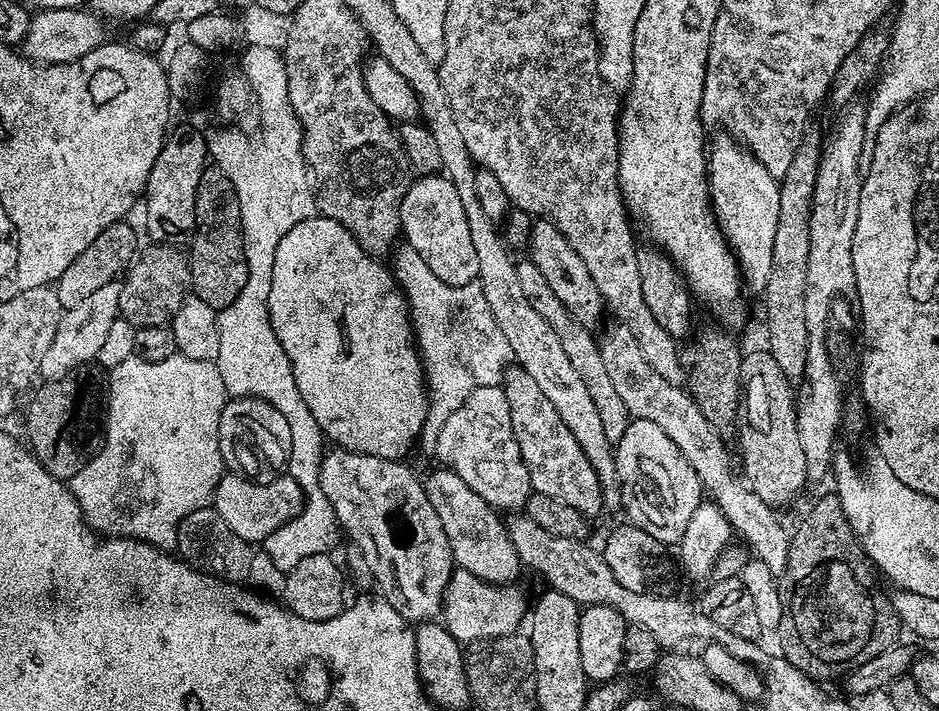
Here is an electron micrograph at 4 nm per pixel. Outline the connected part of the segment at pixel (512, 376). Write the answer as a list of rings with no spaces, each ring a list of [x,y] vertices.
[[[519,366],[509,367],[504,373],[502,387],[506,402],[510,402],[510,422],[514,426],[514,438],[518,442],[522,462],[526,462],[526,470],[530,470],[533,493],[558,498],[558,502],[574,506],[574,510],[589,518],[595,518],[600,511],[605,511],[604,488],[598,474],[594,466],[590,466],[590,458],[582,454],[578,438],[570,434],[570,426],[562,422],[562,414],[554,410],[554,402],[542,394],[534,378],[530,378],[530,374]]]

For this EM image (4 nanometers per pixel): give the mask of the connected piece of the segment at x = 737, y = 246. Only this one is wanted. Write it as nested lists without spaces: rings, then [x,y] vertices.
[[[720,134],[716,143],[711,143],[710,155],[708,156],[708,195],[712,197],[712,210],[716,213],[716,220],[720,223],[720,228],[724,231],[725,239],[730,247],[732,253],[736,255],[736,262],[740,266],[740,274],[743,283],[756,291],[756,294],[763,293],[764,287],[770,282],[770,262],[774,259],[774,234],[778,231],[778,206],[780,205],[780,185],[777,177],[770,174],[770,170],[766,170],[766,166],[762,166],[762,162],[758,162],[758,158],[754,158],[751,152],[745,150],[741,145],[737,144],[731,136],[727,134]]]

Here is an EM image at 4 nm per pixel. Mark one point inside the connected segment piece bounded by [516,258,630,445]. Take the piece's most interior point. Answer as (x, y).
(584, 350)

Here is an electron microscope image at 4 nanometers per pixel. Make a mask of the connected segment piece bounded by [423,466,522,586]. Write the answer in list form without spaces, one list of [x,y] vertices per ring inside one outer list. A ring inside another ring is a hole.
[[[443,466],[437,469],[437,472],[429,474],[428,480],[426,476],[423,485],[426,498],[430,498],[430,506],[434,506],[434,514],[438,514],[442,522],[442,530],[446,530],[453,561],[486,582],[511,585],[512,579],[522,572],[522,565],[514,550],[514,542],[510,542],[508,537],[505,521],[500,521],[501,513],[474,494],[474,490],[470,490],[470,486],[466,486],[458,474]]]

